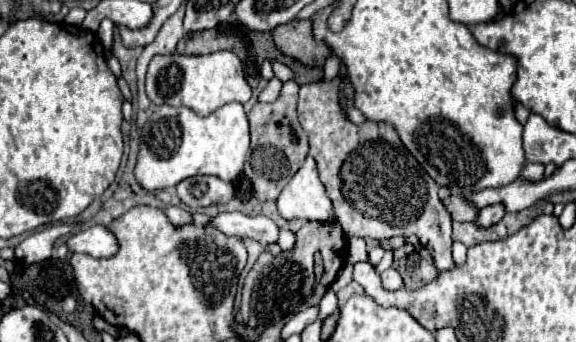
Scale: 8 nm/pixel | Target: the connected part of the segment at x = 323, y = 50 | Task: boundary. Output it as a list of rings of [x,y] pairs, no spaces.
[[[292,20],[282,24],[274,28],[272,38],[280,52],[308,66],[322,66],[328,54],[328,46],[312,34],[312,20]]]

